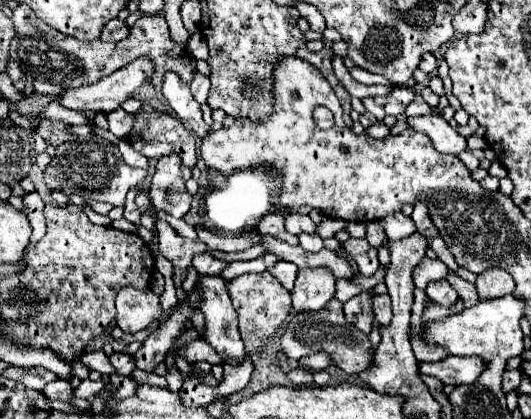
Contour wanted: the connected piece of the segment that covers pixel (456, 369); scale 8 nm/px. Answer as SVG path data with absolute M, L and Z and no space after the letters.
M449 356L441 362L421 362L419 364L421 374L429 374L439 378L443 384L473 384L481 370L485 370L485 364L477 356Z

